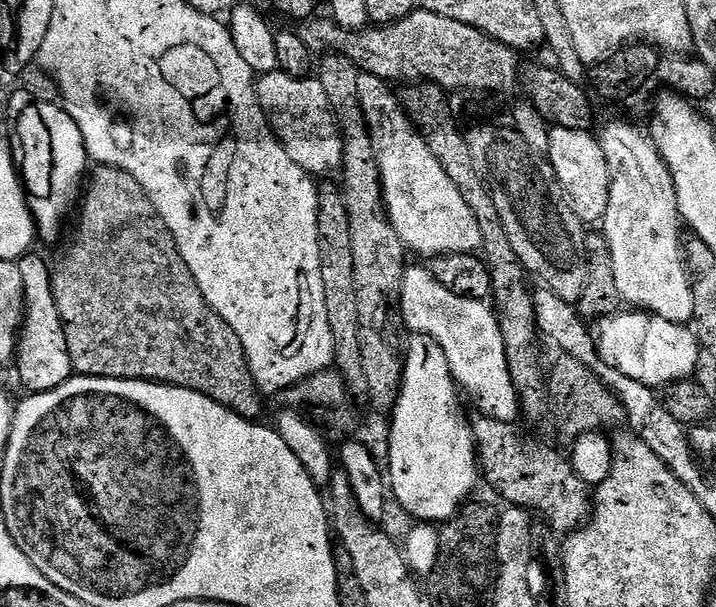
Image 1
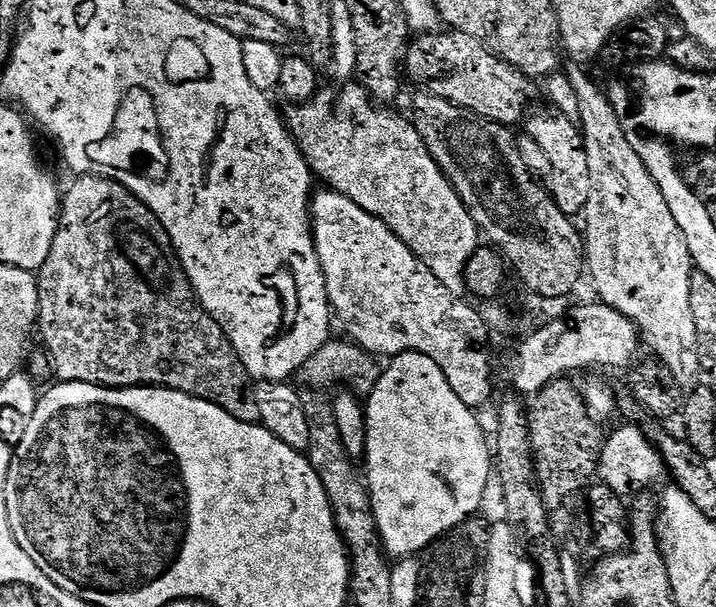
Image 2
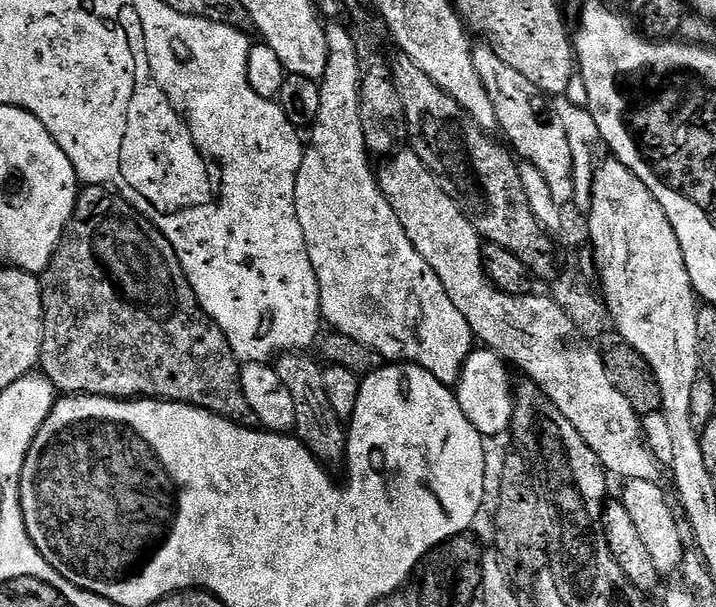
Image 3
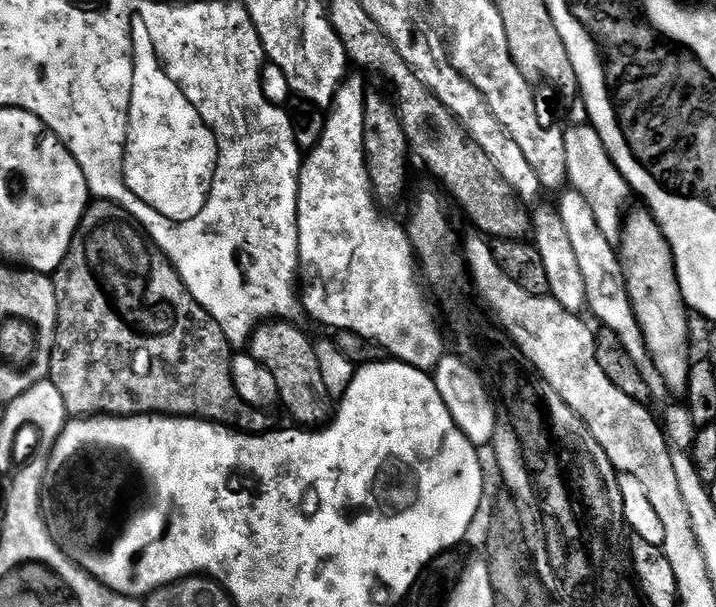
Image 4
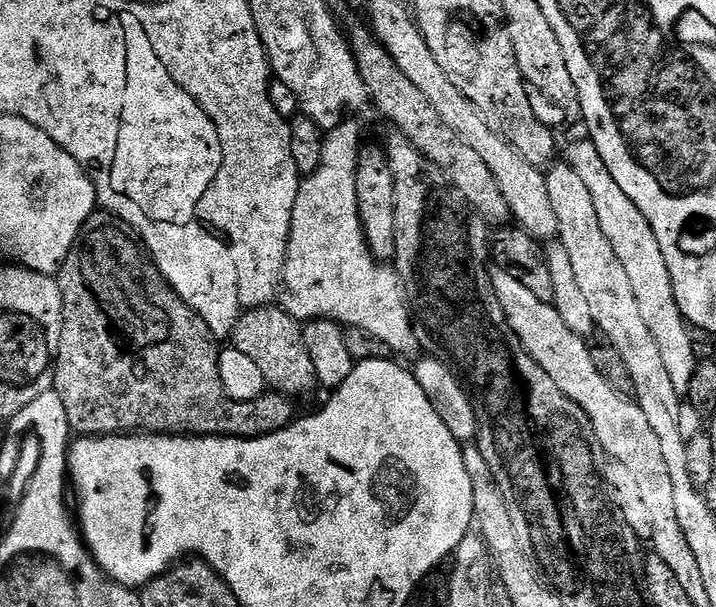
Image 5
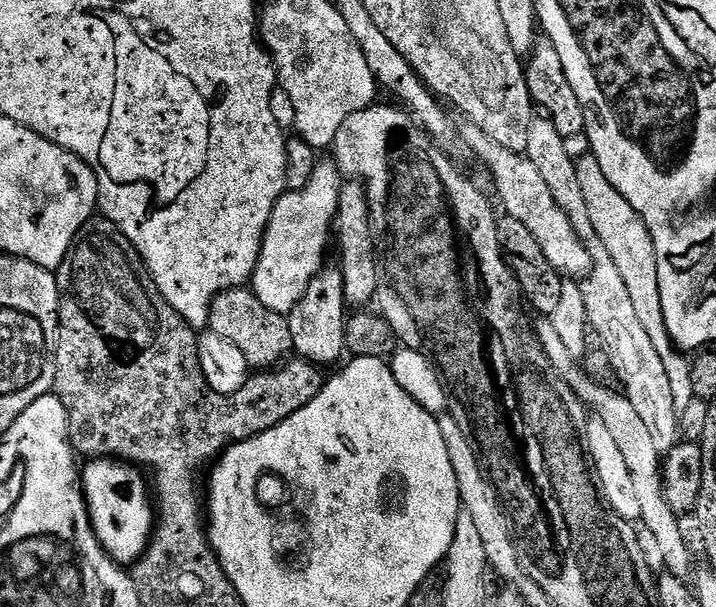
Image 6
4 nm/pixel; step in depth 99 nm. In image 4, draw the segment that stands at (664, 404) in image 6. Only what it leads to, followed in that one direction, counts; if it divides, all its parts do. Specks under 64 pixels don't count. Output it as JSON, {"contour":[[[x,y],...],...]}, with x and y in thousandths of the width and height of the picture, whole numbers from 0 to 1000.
{"contour":[[[793,313],[788,320],[782,336],[779,334],[779,348],[785,359],[785,372],[791,372],[791,386],[796,386],[796,405],[802,405],[802,418],[807,423],[807,440],[813,443],[813,465],[818,465],[820,512],[823,516],[827,512],[839,527],[837,532],[842,539],[858,544],[858,550],[863,550],[869,570],[877,578],[891,610],[904,614],[908,606],[906,590],[901,582],[895,544],[863,446],[863,428],[858,420],[856,404],[855,409],[849,404],[851,390],[835,372],[811,316]]]}

